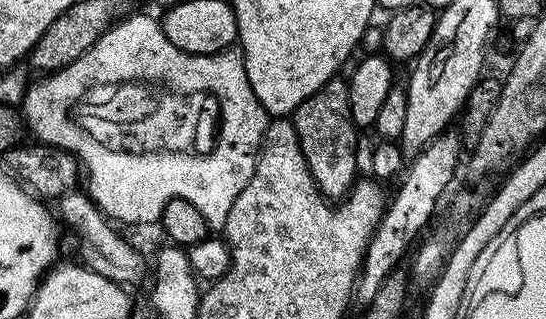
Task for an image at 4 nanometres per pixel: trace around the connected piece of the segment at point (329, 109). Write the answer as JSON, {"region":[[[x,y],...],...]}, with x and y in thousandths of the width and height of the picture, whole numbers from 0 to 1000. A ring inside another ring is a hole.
{"region":[[[615,241],[588,266],[581,292],[573,292],[559,317],[551,317],[551,329],[544,329],[537,351],[537,382],[551,480],[566,517],[566,542],[593,624],[626,627],[654,571],[650,520],[658,511],[650,470],[658,461],[659,414],[643,376],[636,248]]]}

